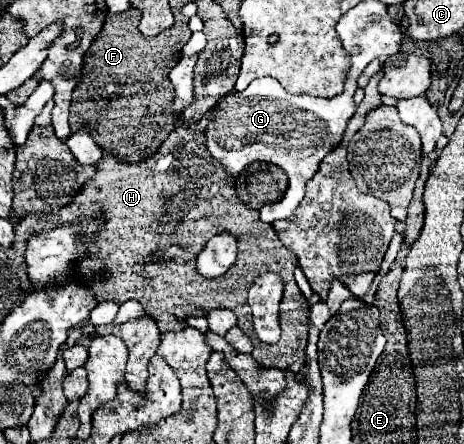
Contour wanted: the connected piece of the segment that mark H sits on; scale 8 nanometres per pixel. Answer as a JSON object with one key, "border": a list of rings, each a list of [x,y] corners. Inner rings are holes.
{"border":[[[195,121],[179,123],[177,129],[169,133],[169,137],[159,145],[159,149],[137,163],[127,163],[119,161],[111,151],[103,151],[101,161],[95,165],[97,173],[91,177],[87,183],[83,183],[83,189],[59,211],[45,213],[45,215],[29,215],[19,223],[19,235],[31,235],[43,229],[53,229],[55,225],[67,223],[67,219],[81,217],[81,215],[95,215],[103,211],[103,217],[107,221],[105,231],[99,235],[99,241],[95,241],[95,249],[91,249],[91,255],[85,257],[83,261],[77,263],[77,275],[79,281],[97,293],[97,301],[113,301],[117,305],[135,299],[139,301],[147,315],[153,317],[159,325],[159,331],[175,331],[175,329],[185,329],[183,317],[191,317],[197,313],[197,317],[207,317],[211,309],[221,309],[227,307],[231,309],[237,319],[241,331],[245,331],[253,343],[253,359],[261,363],[263,367],[273,367],[281,371],[291,371],[299,373],[299,369],[305,363],[305,345],[307,345],[307,317],[309,317],[309,303],[299,291],[294,279],[295,265],[297,257],[281,245],[275,229],[259,219],[259,211],[253,211],[245,207],[237,193],[235,193],[235,179],[231,179],[231,173],[217,161],[213,155],[207,151],[207,137],[205,131],[199,129]],[[217,233],[229,233],[235,235],[237,239],[237,259],[233,267],[229,267],[229,273],[209,279],[197,273],[195,259],[207,245],[211,237]],[[263,271],[277,271],[280,274],[284,293],[280,304],[281,339],[273,345],[263,343],[257,339],[254,331],[253,321],[251,321],[251,309],[247,305],[247,289],[255,277],[259,277]]]}

